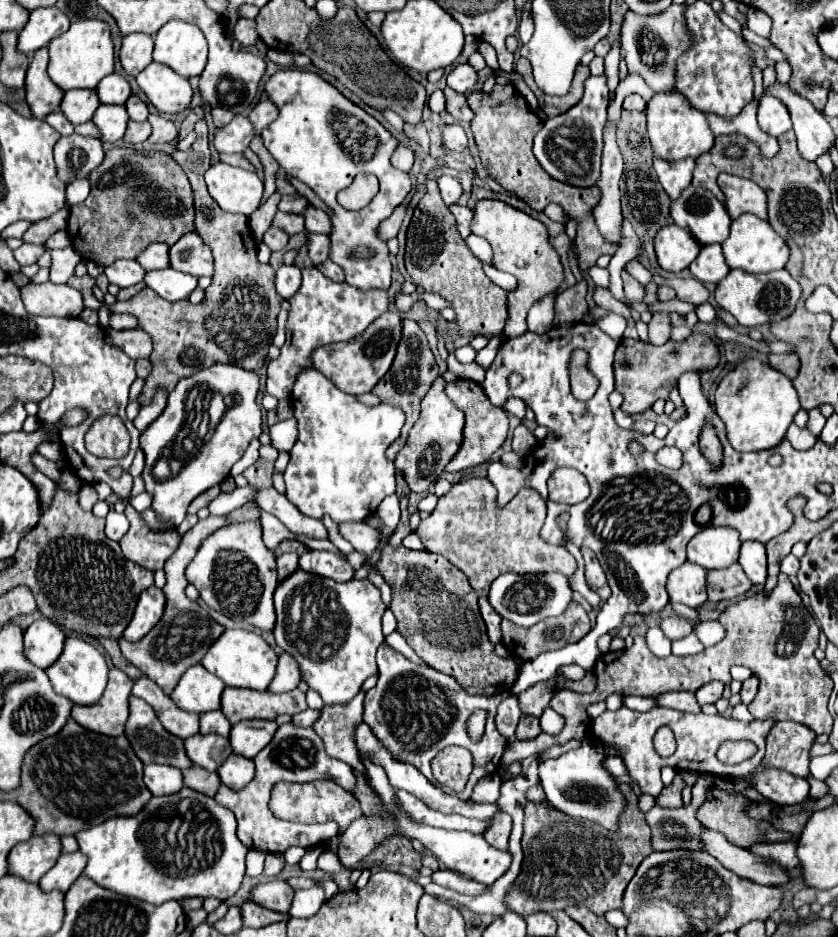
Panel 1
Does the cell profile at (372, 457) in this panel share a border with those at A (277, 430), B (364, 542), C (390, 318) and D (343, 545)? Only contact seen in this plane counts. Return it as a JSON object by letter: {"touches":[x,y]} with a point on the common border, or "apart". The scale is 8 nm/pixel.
{"A":{"touches":[297,431]},"B":{"touches":[350,520]},"C":{"touches":[324,375]},"D":{"touches":[330,517]}}

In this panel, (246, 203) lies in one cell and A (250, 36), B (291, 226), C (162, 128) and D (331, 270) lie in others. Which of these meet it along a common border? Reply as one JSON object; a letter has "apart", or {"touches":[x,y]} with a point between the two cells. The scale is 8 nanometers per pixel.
{"A":"apart","B":"apart","C":"apart","D":"apart"}

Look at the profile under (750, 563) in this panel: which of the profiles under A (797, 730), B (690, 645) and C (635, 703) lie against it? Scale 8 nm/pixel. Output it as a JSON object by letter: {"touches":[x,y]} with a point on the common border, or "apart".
{"A":"apart","B":"apart","C":"apart"}

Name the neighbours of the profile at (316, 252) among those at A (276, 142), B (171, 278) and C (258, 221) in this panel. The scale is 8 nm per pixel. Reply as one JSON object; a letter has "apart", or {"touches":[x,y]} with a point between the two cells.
{"A":{"touches":[330,246]},"B":"apart","C":"apart"}

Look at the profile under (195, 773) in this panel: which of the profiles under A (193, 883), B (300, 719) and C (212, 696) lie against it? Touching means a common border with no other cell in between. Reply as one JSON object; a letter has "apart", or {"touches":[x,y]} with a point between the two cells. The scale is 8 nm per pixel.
{"A":{"touches":[198,791]},"B":"apart","C":"apart"}

